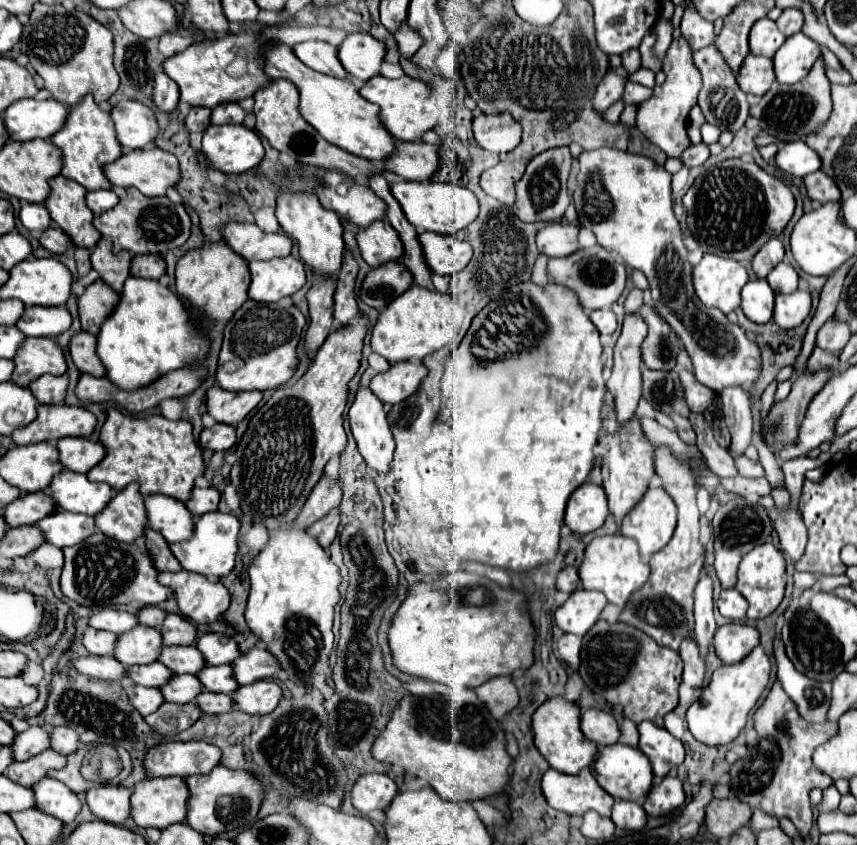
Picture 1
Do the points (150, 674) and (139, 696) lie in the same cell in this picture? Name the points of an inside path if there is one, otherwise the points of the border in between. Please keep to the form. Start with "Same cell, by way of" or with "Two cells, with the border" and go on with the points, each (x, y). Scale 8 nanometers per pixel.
Two cells, with the border (126, 683), (141, 685), (142, 687), (159, 688)

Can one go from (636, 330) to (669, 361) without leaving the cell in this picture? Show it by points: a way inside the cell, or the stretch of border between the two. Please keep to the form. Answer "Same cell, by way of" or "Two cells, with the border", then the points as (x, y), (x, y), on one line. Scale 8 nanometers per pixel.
Two cells, with the border (637, 313), (644, 320), (644, 323), (647, 325), (647, 335), (644, 339), (644, 342), (641, 344), (641, 358), (643, 361), (642, 366)

